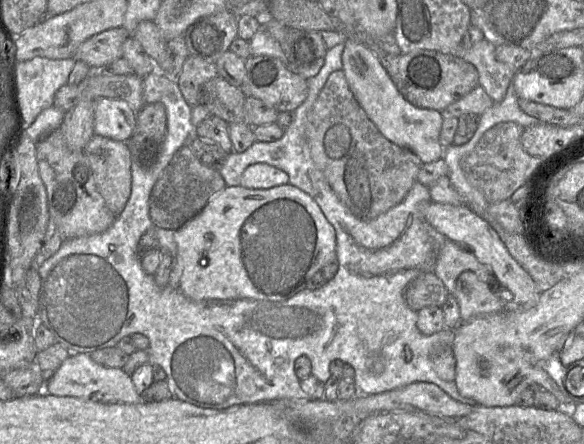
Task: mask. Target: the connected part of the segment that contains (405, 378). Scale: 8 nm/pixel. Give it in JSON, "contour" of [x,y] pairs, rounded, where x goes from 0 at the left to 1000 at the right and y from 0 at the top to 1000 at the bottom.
{"contour":[[[582,97],[567,110],[562,110],[557,128],[557,140],[546,160],[546,164],[526,178],[527,216],[524,225],[503,250],[503,270],[495,284],[488,288],[485,306],[469,320],[445,320],[437,318],[421,340],[413,345],[404,345],[396,340],[380,378],[377,381],[378,396],[382,399],[387,419],[413,419],[414,392],[420,381],[437,367],[457,367],[473,378],[488,385],[495,396],[495,414],[515,426],[526,435],[550,468],[553,482],[567,507],[574,516],[575,525],[575,574],[580,590],[580,604],[570,628],[560,633],[558,640],[543,653],[521,651],[512,660],[502,664],[495,673],[479,680],[464,678],[442,678],[442,676],[401,676],[401,678],[351,678],[351,680],[334,680],[322,673],[317,664],[310,660],[307,651],[295,651],[288,644],[274,649],[269,644],[264,631],[264,622],[252,617],[241,597],[241,581],[236,577],[235,559],[236,545],[241,532],[257,516],[262,505],[255,489],[255,448],[259,430],[277,394],[283,378],[288,374],[295,360],[298,347],[315,327],[324,322],[324,315],[332,306],[334,284],[327,273],[327,245],[325,236],[318,230],[313,218],[300,176],[293,176],[289,169],[267,158],[262,164],[243,176],[245,182],[245,223],[250,234],[260,234],[274,230],[281,236],[284,248],[286,266],[286,295],[284,309],[279,320],[277,338],[272,349],[271,360],[257,376],[243,376],[235,365],[226,365],[224,369],[224,437],[214,462],[209,480],[199,489],[195,502],[178,523],[149,529],[132,536],[123,536],[118,541],[110,541],[101,563],[84,583],[80,583],[65,606],[65,617],[70,628],[70,651],[67,660],[67,687],[63,700],[63,721],[68,730],[75,732],[89,750],[94,773],[103,775],[110,782],[120,800],[127,797],[154,797],[164,788],[197,782],[202,770],[212,759],[223,759],[228,752],[243,752],[250,757],[255,766],[255,784],[252,793],[255,795],[257,815],[260,820],[269,820],[279,829],[284,840],[284,858],[293,878],[295,894],[307,901],[317,903],[324,910],[334,912],[342,919],[351,921],[385,921],[401,912],[416,910],[433,910],[449,905],[464,905],[471,901],[483,899],[517,899],[517,901],[536,901],[526,885],[522,885],[515,874],[515,856],[507,847],[503,822],[505,813],[522,802],[534,820],[533,847],[541,849],[553,865],[562,858],[567,849],[565,820],[568,813],[584,811],[591,820],[601,822],[610,840],[608,847],[608,869],[611,874],[611,892],[620,890],[639,890],[649,887],[661,881],[682,876],[711,860],[731,860],[750,869],[760,883],[764,883],[772,896],[784,905],[798,908],[803,912],[813,912],[812,901],[805,896],[793,894],[781,869],[779,858],[762,858],[750,849],[747,838],[740,827],[740,804],[743,795],[745,779],[772,779],[777,768],[777,741],[759,741],[747,752],[736,757],[724,755],[712,734],[714,703],[705,698],[695,682],[692,671],[692,658],[697,644],[711,631],[717,619],[731,613],[741,613],[743,599],[752,572],[752,565],[759,556],[764,536],[747,520],[726,491],[726,473],[729,462],[738,455],[735,421],[728,419],[717,410],[712,410],[704,428],[699,432],[695,444],[687,457],[670,468],[661,480],[647,486],[639,495],[620,495],[611,491],[603,482],[598,471],[580,450],[574,439],[555,392],[539,372],[533,345],[529,324],[522,302],[526,257],[534,243],[538,230],[541,227],[550,200],[555,196],[563,169],[577,158],[586,155],[586,122],[589,115],[589,97]]]}

